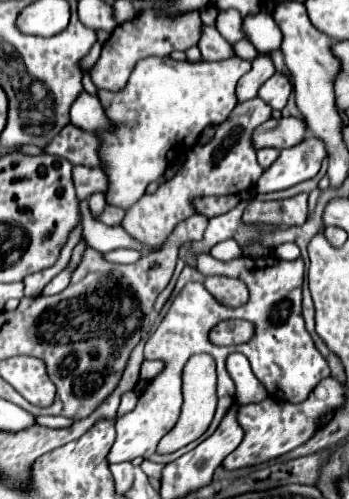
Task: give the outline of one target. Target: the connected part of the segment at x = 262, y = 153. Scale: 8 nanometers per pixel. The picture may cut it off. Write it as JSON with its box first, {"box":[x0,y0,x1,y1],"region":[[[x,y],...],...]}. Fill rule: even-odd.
{"box":[258,147,280,167],"region":[[[274,147],[258,149],[258,163],[260,163],[262,167],[270,167],[270,165],[278,159],[278,155],[280,155],[280,151],[278,151],[278,149],[274,149]]]}

